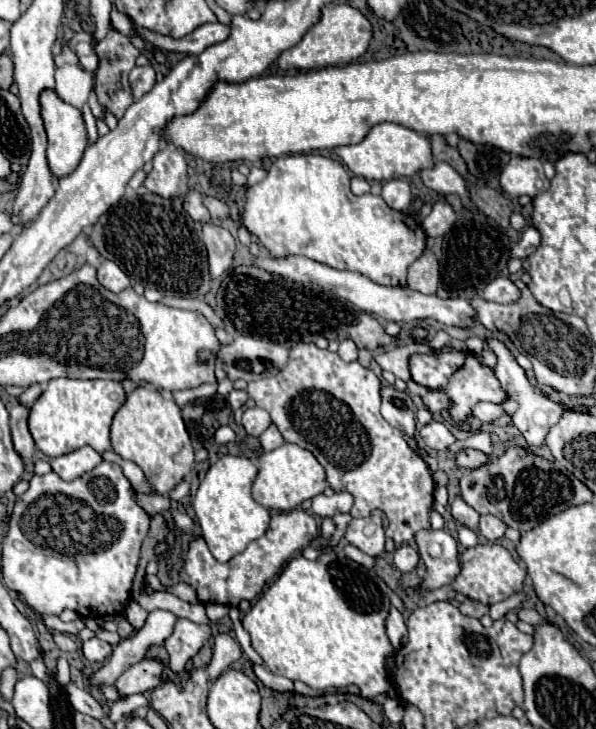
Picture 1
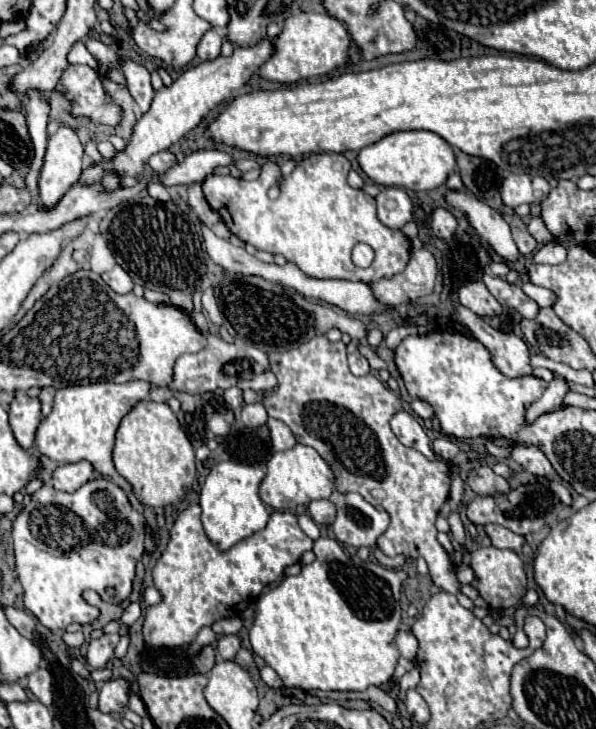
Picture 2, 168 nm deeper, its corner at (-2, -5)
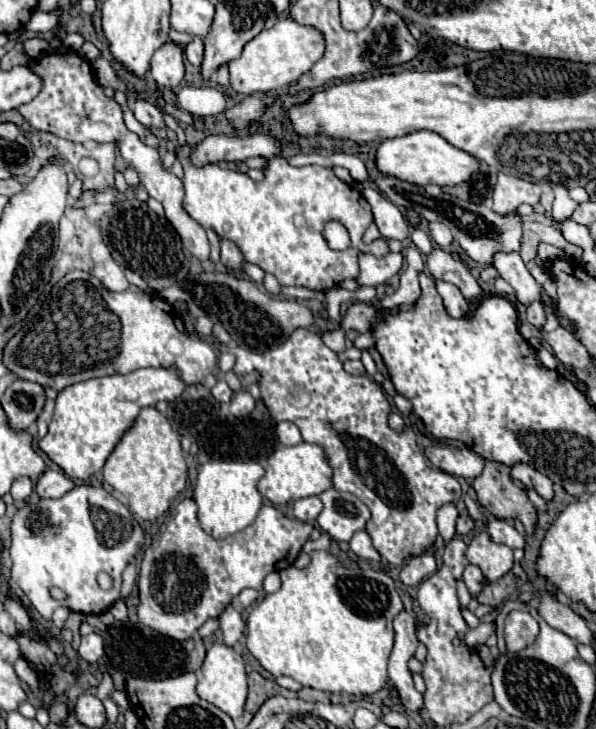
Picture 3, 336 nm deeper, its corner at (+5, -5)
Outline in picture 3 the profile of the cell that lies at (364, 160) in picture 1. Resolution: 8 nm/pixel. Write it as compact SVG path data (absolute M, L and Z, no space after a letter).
M418 130L400 138L384 140L376 152L376 166L382 174L396 176L404 182L412 182L418 186L428 186L428 184L456 186L456 184L470 180L472 174L480 170L478 158L452 146L440 134L430 132L430 130Z

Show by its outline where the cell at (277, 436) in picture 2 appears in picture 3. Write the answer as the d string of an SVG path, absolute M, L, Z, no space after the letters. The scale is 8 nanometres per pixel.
M278 422L276 424L276 434L278 434L280 444L286 444L286 446L292 446L292 444L300 444L302 442L302 436L300 436L298 426L292 424L292 422Z

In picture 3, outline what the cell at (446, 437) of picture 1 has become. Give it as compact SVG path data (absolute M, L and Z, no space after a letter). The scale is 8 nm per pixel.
M430 446L424 450L424 454L436 468L456 478L476 478L484 470L484 458L476 456L476 452L468 448L456 450L450 446Z

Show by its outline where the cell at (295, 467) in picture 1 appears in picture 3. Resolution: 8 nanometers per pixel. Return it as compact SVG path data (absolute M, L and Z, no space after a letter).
M300 442L296 446L282 446L268 458L266 474L262 476L258 490L272 504L288 504L304 496L318 496L332 486L332 468L326 452L318 444Z

